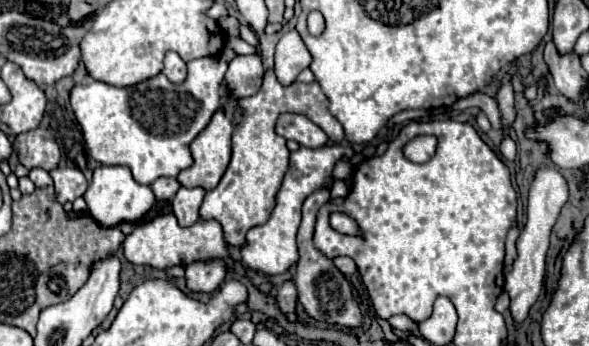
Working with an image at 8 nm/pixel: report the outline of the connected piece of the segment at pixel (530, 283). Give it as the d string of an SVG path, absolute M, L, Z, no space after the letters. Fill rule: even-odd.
M538 169L536 179L530 187L530 199L528 199L528 211L526 211L526 227L518 237L518 257L514 261L514 267L510 273L506 273L504 277L504 289L510 295L510 315L514 319L514 325L520 325L526 317L530 307L536 303L538 293L540 293L540 285L542 285L542 277L544 277L544 257L548 251L548 237L550 237L550 229L554 227L558 213L562 209L562 205L568 199L568 187L564 177L558 173L558 169Z

